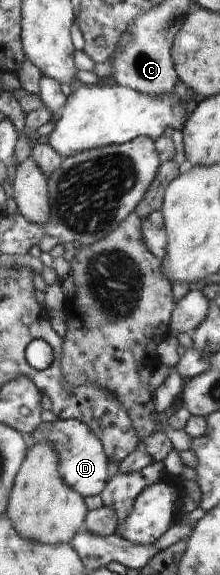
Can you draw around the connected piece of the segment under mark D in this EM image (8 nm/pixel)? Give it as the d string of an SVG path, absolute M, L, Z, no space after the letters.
M60 419L55 421L42 423L32 433L32 441L34 445L38 443L50 443L56 448L58 459L58 467L60 468L64 483L77 491L82 497L90 497L90 495L100 495L104 487L106 487L106 479L108 479L108 454L105 451L104 444L98 439L97 434L89 428L84 422L77 419Z

